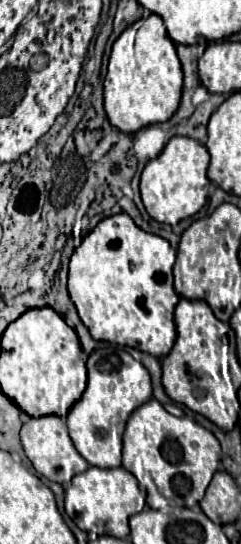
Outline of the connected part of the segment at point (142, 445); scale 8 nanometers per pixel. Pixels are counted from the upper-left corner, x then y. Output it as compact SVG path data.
M151 398L147 404L139 406L127 420L127 428L123 434L123 468L127 468L137 480L139 486L147 494L147 504L151 508L165 508L165 506L185 506L193 508L197 502L201 502L213 474L219 468L219 440L205 430L201 424L189 420L189 418L177 418L171 416L155 398Z

